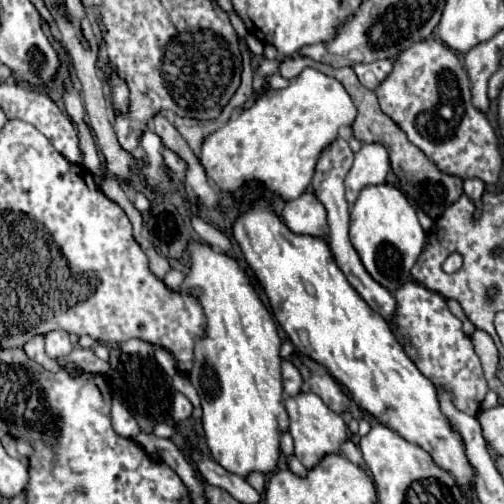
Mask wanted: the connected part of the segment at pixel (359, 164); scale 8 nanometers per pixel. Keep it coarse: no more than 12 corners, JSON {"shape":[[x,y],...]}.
{"shape":[[363,142],[345,178],[347,202],[389,172],[383,144]]}

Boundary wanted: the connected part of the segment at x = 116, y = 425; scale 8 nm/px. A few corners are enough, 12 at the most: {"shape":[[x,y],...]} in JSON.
{"shape":[[113,400],[111,422],[119,436],[135,438],[141,428],[135,418]]}

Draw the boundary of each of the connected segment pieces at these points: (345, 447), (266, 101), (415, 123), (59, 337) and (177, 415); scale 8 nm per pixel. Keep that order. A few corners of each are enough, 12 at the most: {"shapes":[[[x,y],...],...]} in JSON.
{"shapes":[[[347,438],[341,452],[351,462],[365,468],[361,450]],[[305,68],[209,134],[221,190],[257,180],[285,200],[357,108]],[[439,40],[399,54],[381,110],[441,172],[495,184],[495,132]],[[65,330],[45,336],[47,356],[59,358],[71,352]],[[181,392],[173,400],[173,418],[185,420],[193,412],[193,404]]]}

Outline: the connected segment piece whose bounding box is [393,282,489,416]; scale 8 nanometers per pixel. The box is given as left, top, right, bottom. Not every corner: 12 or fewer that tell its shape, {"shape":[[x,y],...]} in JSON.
{"shape":[[417,282],[395,290],[393,332],[461,412],[489,392],[461,320]]}

